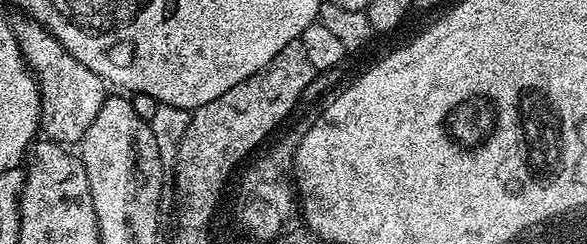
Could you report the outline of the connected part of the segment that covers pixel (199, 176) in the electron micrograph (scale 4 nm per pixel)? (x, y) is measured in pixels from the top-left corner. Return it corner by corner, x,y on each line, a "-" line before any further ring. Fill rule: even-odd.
301,39
291,42
268,62
256,74
244,78
244,82
236,82
232,90
220,94
220,98
212,98
212,102
204,102
204,106
193,109
189,113
190,121
182,132
182,141
178,144
178,188
182,191
181,207
188,210
189,220
199,221
210,213
214,197
218,195
219,184
226,176
227,168
234,164
244,152
252,149
261,140
266,140
289,117
290,111
299,106
305,87
315,78
312,62
308,62
308,53
304,51

